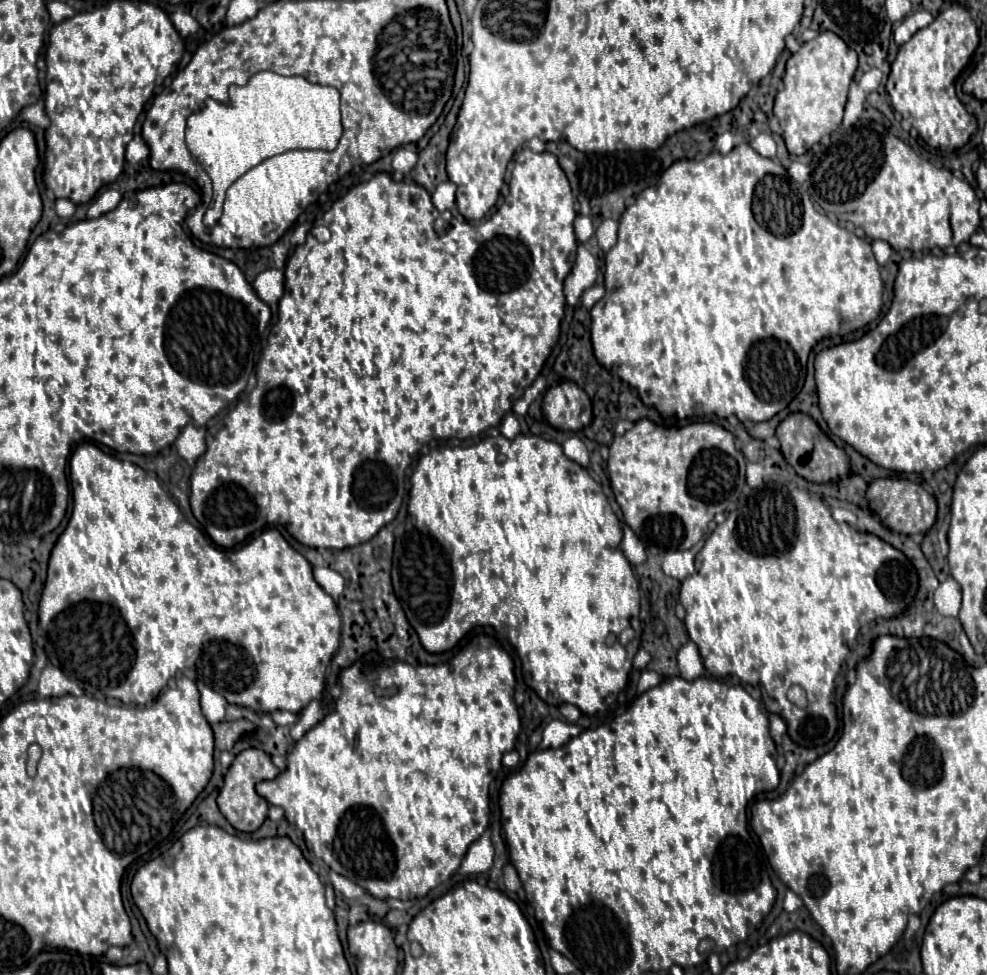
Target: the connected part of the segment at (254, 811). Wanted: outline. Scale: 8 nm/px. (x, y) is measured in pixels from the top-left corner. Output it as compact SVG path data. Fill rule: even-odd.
M248 748L234 758L228 774L224 776L224 788L218 794L218 808L238 832L256 832L264 824L268 816L268 802L260 794L256 794L254 786L262 780L272 780L278 774L280 770L272 764L270 756L262 750Z

